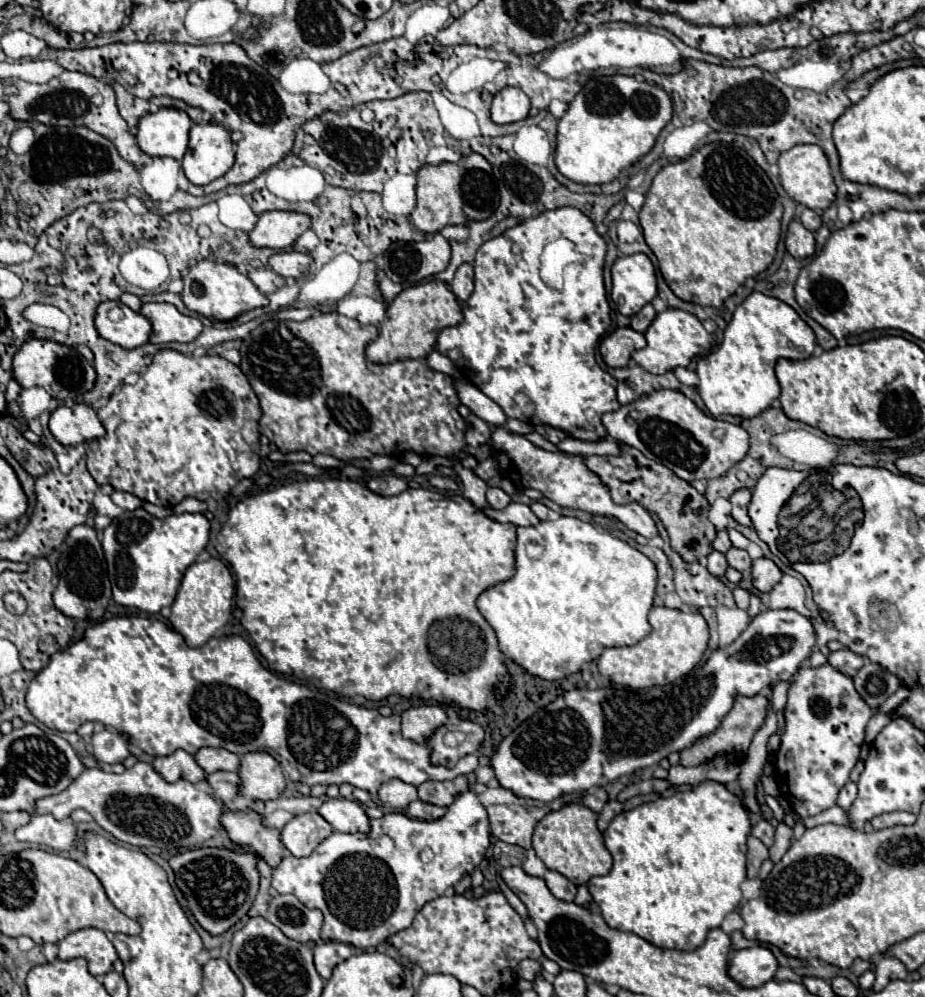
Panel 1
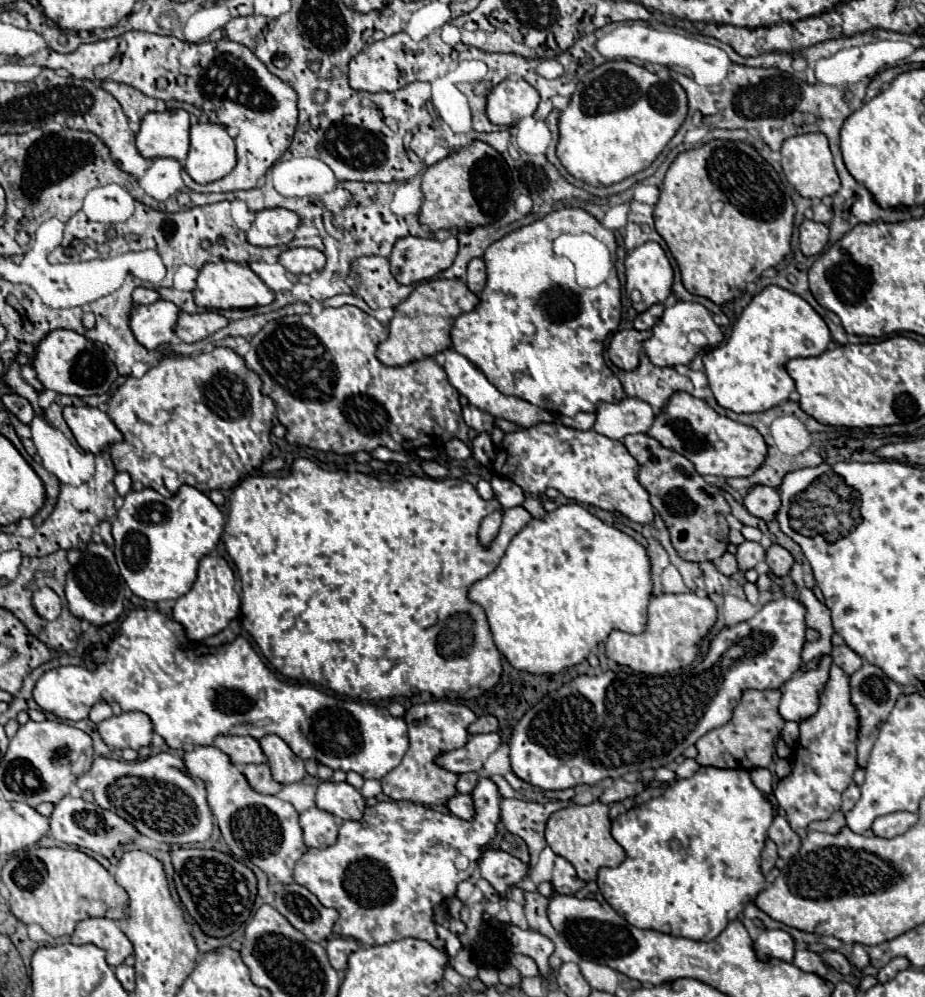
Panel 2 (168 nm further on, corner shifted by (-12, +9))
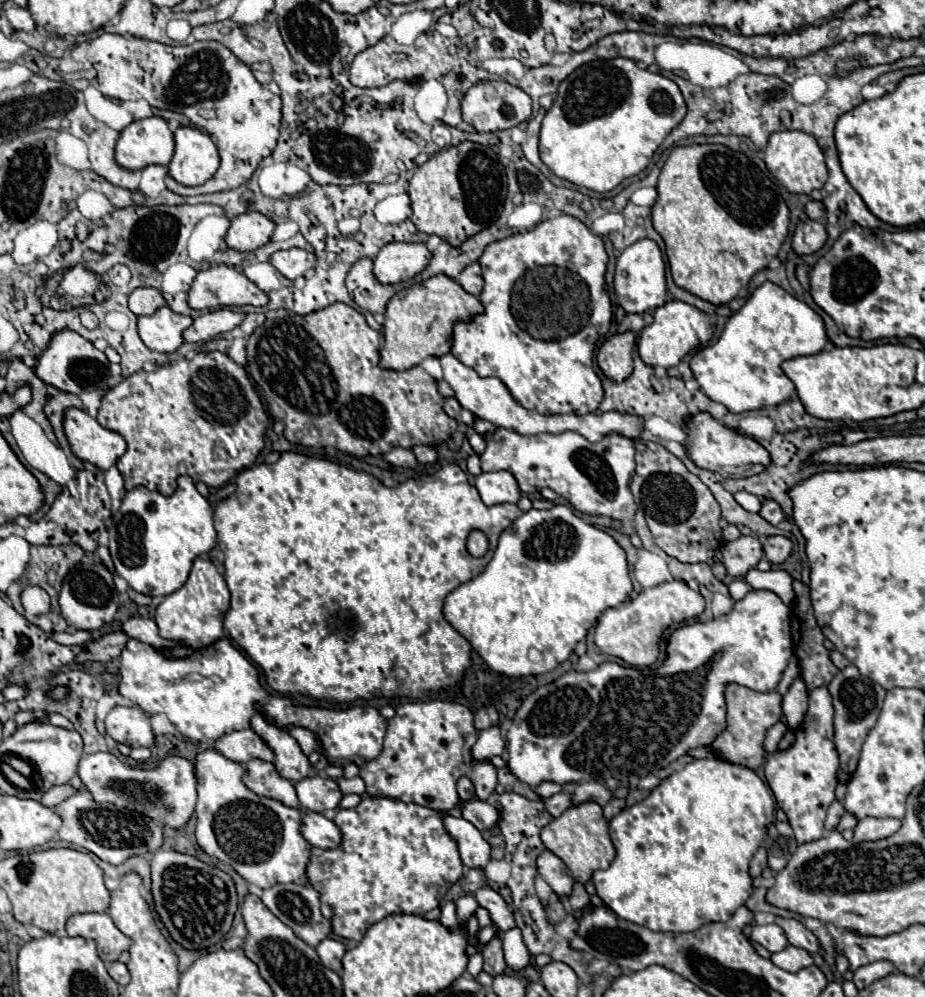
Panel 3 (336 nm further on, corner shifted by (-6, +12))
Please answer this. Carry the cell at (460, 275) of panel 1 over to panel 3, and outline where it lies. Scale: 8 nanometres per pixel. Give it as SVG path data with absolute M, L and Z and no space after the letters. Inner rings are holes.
M475 262L475 264L469 264L457 278L457 282L473 296L477 296L483 288L483 278L481 278L481 266Z

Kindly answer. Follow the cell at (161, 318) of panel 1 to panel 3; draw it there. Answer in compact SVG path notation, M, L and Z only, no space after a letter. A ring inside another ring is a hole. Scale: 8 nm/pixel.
M211 310L211 312L205 312L199 318L195 318L191 328L187 328L183 332L183 338L185 338L185 342L211 340L217 334L223 334L223 332L233 330L235 326L239 326L241 320L243 320L243 314L239 314L239 312Z

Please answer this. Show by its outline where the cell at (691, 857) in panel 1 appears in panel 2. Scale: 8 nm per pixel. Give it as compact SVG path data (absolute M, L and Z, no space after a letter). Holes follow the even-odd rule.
M699 767L693 777L677 779L661 797L629 809L613 821L613 839L625 849L627 857L619 867L599 871L599 891L633 927L711 941L763 891L765 877L761 883L759 865L771 821L773 805L753 785L749 771Z

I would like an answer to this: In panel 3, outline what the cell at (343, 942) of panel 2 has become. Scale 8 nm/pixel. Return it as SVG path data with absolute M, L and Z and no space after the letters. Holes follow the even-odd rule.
M325 938L317 946L317 954L321 958L321 964L337 974L341 974L341 958L345 954L345 944L335 940L335 938Z

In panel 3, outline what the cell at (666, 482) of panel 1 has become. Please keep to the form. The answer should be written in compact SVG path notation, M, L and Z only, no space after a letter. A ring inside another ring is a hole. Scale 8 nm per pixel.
M635 438L633 444L637 450L637 468L631 480L631 492L635 496L635 504L645 512L645 520L651 528L651 534L655 536L657 546L681 562L709 564L723 542L719 526L719 502L711 490L665 446L643 438Z

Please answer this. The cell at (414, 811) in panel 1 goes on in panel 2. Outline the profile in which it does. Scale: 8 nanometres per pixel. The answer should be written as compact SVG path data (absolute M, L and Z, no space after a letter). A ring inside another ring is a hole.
M457 795L457 797L449 799L447 809L465 821L471 821L475 817L475 807L473 807L471 795Z

